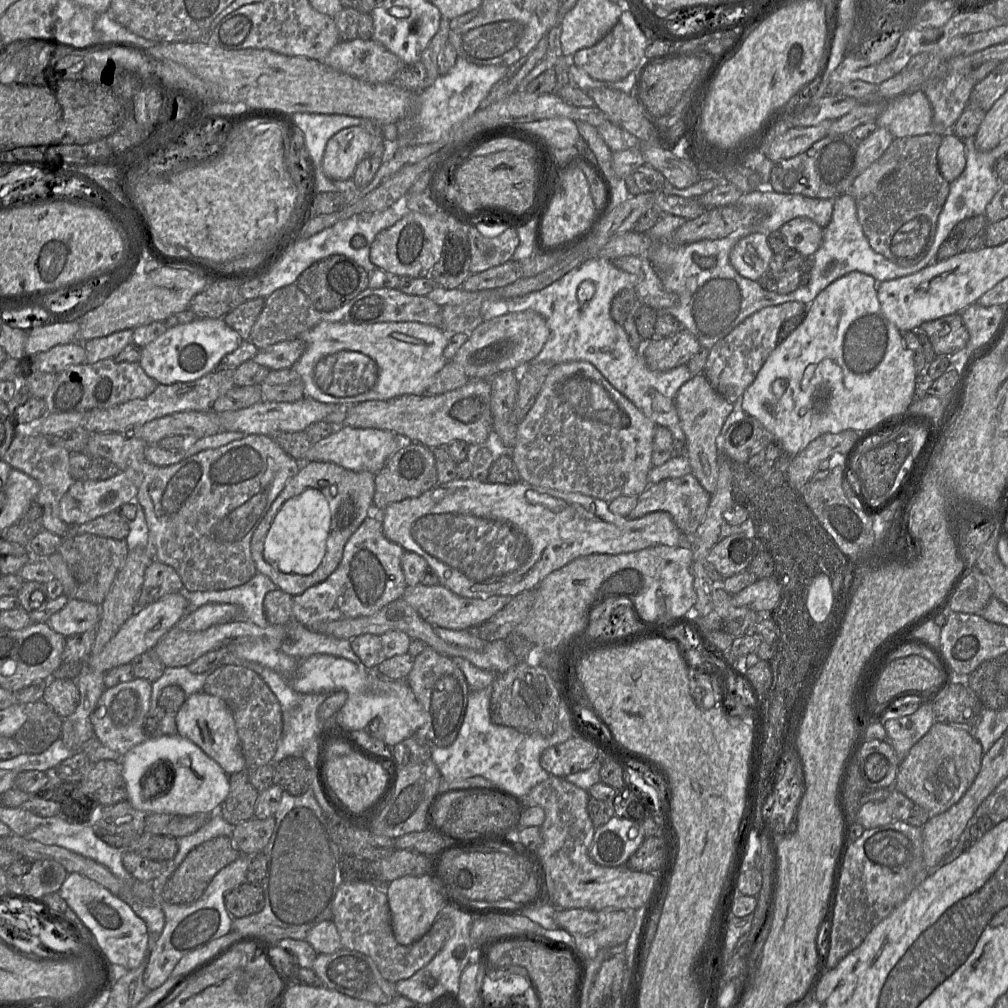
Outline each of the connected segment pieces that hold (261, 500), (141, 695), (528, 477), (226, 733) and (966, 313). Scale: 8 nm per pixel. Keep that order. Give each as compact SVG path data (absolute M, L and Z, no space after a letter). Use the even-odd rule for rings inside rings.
M90 433L85 455L89 455L91 458L110 460L117 466L119 473L123 472L136 486L137 502L143 509L148 527L148 545L145 549L148 549L151 553L152 560L160 561L174 568L181 578L184 589L191 592L226 590L247 583L257 573L250 551L252 535L286 483L301 469L302 463L289 456L271 436L259 434L245 435L243 438L219 448L203 450L176 464L162 467L151 464L146 460L145 449L147 446L142 440L121 433Z
M133 678L131 681L106 688L91 714L94 738L121 756L143 742L146 738L144 721L150 708L151 691L152 683L142 678Z
M561 363L552 367L533 406L519 422L516 443L509 454L519 472L520 482L580 493L609 503L623 495L639 496L649 486L655 429L656 424L615 389L592 364Z
M204 691L191 694L175 714L175 719L178 735L200 747L228 776L246 771L233 714L222 699Z
M974 303L961 312L961 317L969 332L969 340L957 356L948 357L956 357L956 361L962 364L992 341L1001 325L1002 308L999 305L984 307Z

